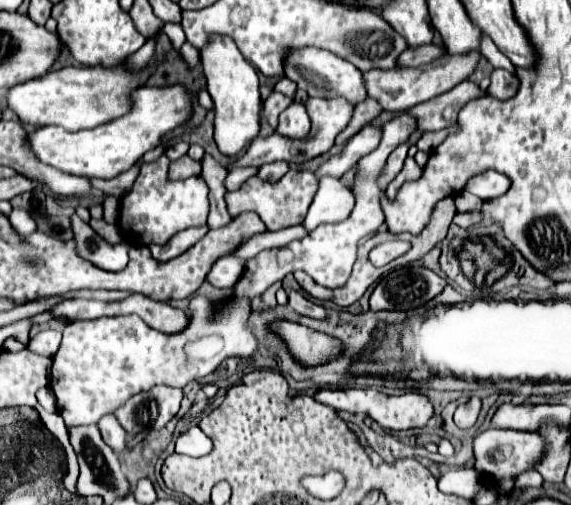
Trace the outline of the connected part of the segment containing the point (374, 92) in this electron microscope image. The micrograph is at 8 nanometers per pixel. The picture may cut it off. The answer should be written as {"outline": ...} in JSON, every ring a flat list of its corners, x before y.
{"outline":[[442,55,440,59,418,67,418,69,392,69,392,71,370,71,364,73,366,79,366,87,368,87,368,95,372,99,376,99,386,111,406,111,408,107,414,107,422,101,434,99,436,95,442,95,444,91,450,91,456,83,466,81,474,67,476,67,478,59,476,55]]}

